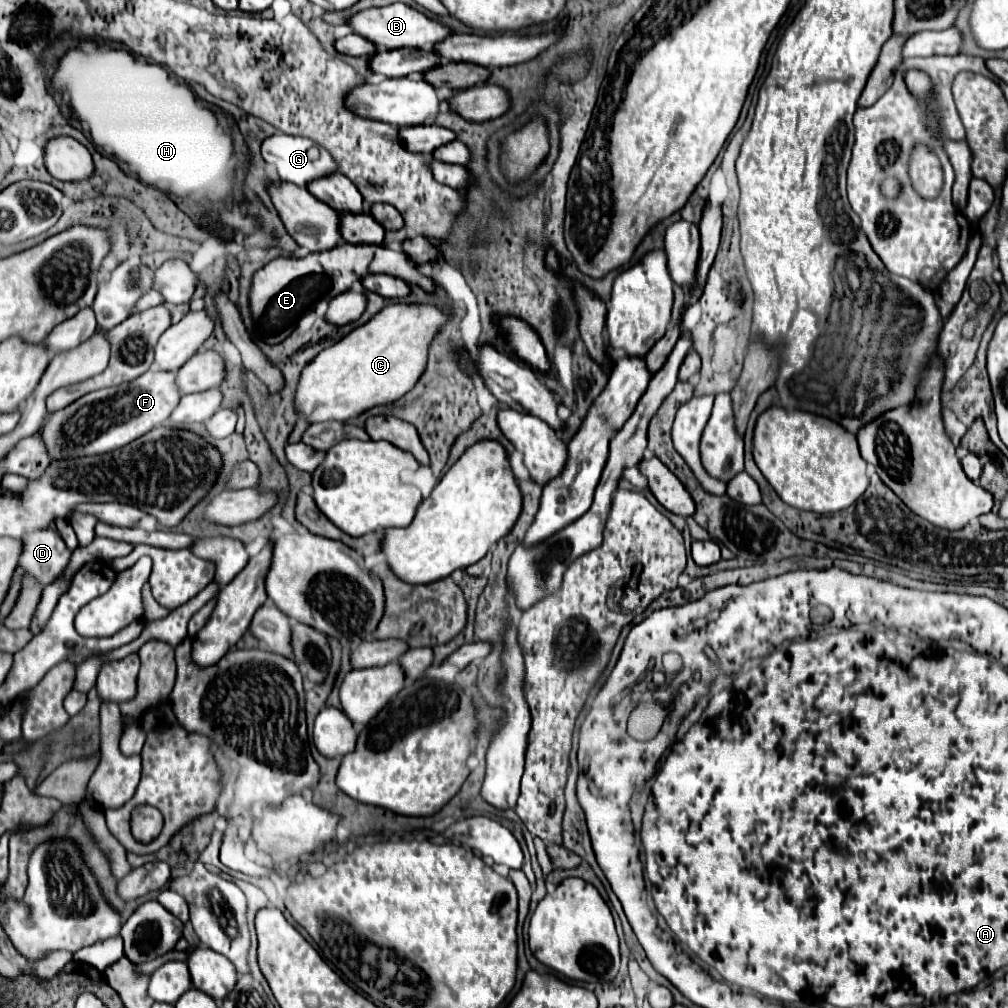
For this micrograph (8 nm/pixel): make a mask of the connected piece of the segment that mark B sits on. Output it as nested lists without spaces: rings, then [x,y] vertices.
[[[390,4],[384,8],[370,8],[362,10],[350,18],[350,26],[356,34],[362,34],[370,42],[378,46],[378,50],[396,50],[396,48],[418,48],[418,50],[434,50],[434,46],[446,36],[452,36],[452,28],[440,24],[426,14],[406,6],[406,4]]]

